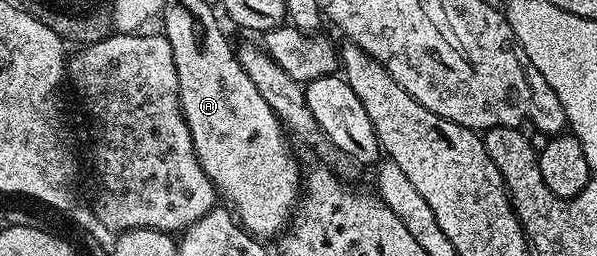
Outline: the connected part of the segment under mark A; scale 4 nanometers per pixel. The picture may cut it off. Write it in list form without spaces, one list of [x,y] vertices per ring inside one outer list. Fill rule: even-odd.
[[[229,37],[223,40],[222,46],[214,46],[214,54],[210,54],[210,58],[206,58],[202,50],[178,50],[178,46],[172,46],[172,56],[176,64],[182,115],[188,124],[194,151],[204,172],[212,180],[219,195],[230,201],[229,209],[236,215],[243,230],[262,240],[281,235],[300,201],[304,174],[298,171],[298,162],[286,143],[287,131],[276,112],[268,108],[256,84],[252,84],[244,68],[240,68],[238,55]]]

